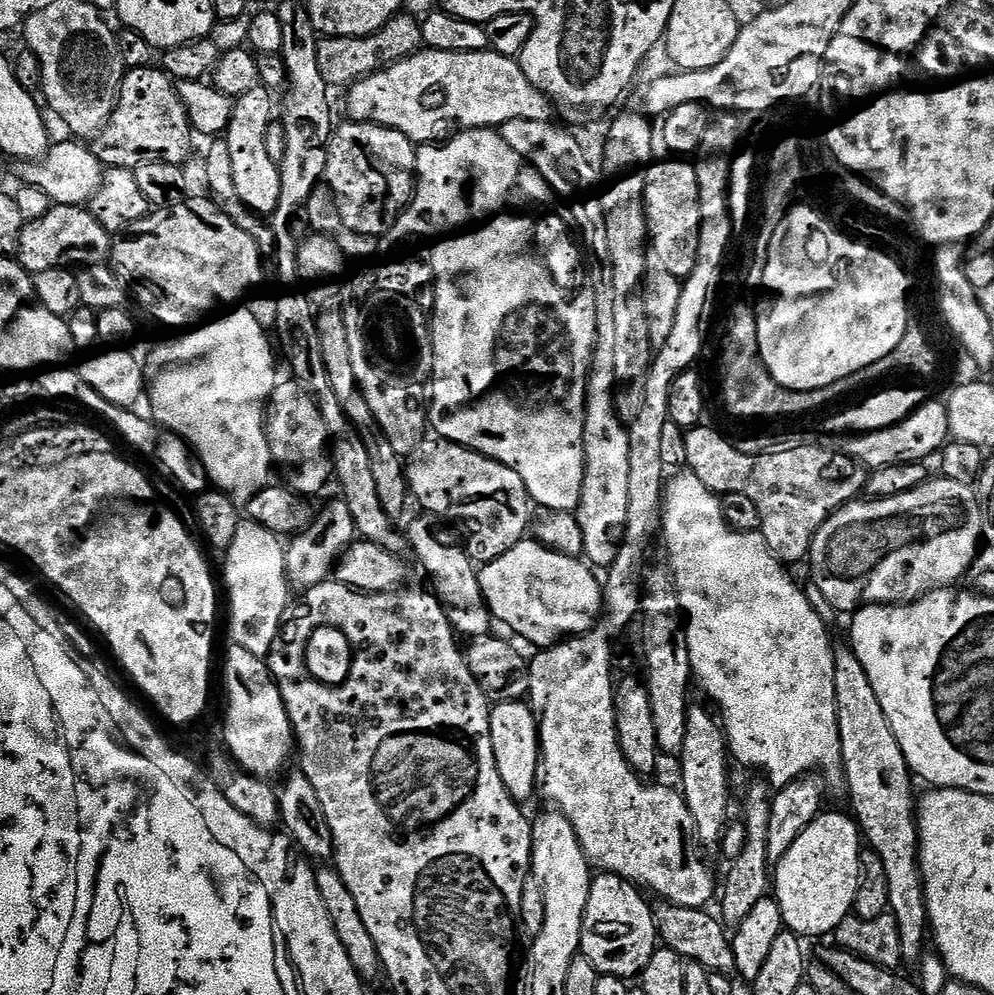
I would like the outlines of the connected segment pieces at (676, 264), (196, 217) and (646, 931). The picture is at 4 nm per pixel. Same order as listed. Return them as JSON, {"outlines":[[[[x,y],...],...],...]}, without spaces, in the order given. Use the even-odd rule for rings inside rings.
{"outlines":[[[[657,159],[644,172],[644,217],[648,223],[650,252],[659,267],[686,278],[698,262],[698,238],[702,226],[698,174],[695,163],[687,159],[664,159],[668,160]]],[[[208,198],[201,200],[188,200],[187,203],[175,204],[173,208],[158,208],[149,211],[148,215],[141,218],[137,224],[131,225],[130,231],[127,234],[113,239],[112,251],[110,253],[111,267],[114,269],[116,275],[120,277],[121,281],[123,281],[127,287],[128,284],[132,287],[133,294],[136,295],[150,311],[152,311],[154,319],[161,320],[161,322],[168,328],[180,328],[176,330],[188,330],[193,326],[199,325],[205,318],[213,315],[211,312],[214,311],[215,308],[220,308],[223,304],[232,304],[228,306],[239,305],[241,301],[243,301],[240,299],[242,299],[251,288],[259,286],[260,279],[264,276],[263,263],[265,263],[265,261],[262,259],[259,246],[257,246],[254,238],[251,237],[250,234],[246,234],[245,230],[240,230],[227,214]]],[[[600,874],[593,879],[582,922],[580,952],[601,976],[639,977],[656,953],[658,933],[654,908],[644,901],[643,895],[631,880],[615,874]]]]}

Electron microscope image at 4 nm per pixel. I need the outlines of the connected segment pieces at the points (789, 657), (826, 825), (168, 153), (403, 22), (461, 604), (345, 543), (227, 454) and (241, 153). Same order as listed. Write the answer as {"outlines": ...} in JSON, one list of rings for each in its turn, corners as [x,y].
{"outlines":[[[[684,470],[677,476],[680,476],[677,480],[667,481],[664,494],[662,541],[668,551],[666,563],[680,591],[692,675],[701,690],[720,707],[718,716],[735,763],[737,760],[761,768],[772,776],[771,783],[776,786],[789,784],[817,770],[828,772],[829,785],[841,783],[840,731],[834,690],[836,654],[823,618],[816,613],[807,594],[792,581],[788,573],[791,571],[768,549],[759,532],[734,531],[722,514],[717,493],[710,491],[692,472]]],[[[821,811],[816,819],[798,834],[794,846],[786,850],[774,868],[774,899],[778,902],[784,919],[784,928],[795,932],[801,938],[824,936],[835,933],[836,928],[847,916],[853,915],[858,894],[860,877],[860,853],[862,851],[862,833],[853,817],[840,812]]],[[[160,66],[147,68],[129,68],[124,73],[124,81],[120,87],[120,99],[116,101],[116,109],[108,124],[100,131],[100,135],[91,141],[92,153],[108,168],[135,169],[146,162],[170,162],[183,165],[193,155],[192,140],[194,133],[188,121],[186,106],[182,106],[182,98],[178,94],[176,84],[171,76]]],[[[401,14],[382,30],[378,30],[369,36],[362,38],[338,38],[337,36],[326,36],[317,39],[318,70],[322,70],[322,78],[328,84],[329,89],[347,89],[366,78],[382,71],[384,68],[394,66],[406,58],[410,58],[415,52],[424,48],[422,38],[422,26],[420,20],[411,14]]],[[[416,520],[406,528],[406,540],[410,548],[416,551],[425,574],[432,579],[431,591],[448,609],[450,622],[461,637],[475,638],[489,635],[493,631],[494,617],[488,609],[488,603],[484,601],[477,565],[463,547],[451,548],[450,545],[443,544],[432,529],[433,521],[428,520]]],[[[344,499],[332,500],[324,509],[319,509],[312,523],[303,532],[291,537],[286,548],[288,582],[293,589],[307,590],[318,586],[333,575],[341,556],[358,539],[354,514]]],[[[240,306],[229,312],[232,312],[229,316],[208,322],[213,324],[193,327],[177,335],[180,336],[177,340],[161,346],[160,360],[165,368],[150,380],[151,415],[161,429],[164,427],[169,433],[188,441],[192,451],[206,466],[209,481],[219,491],[227,492],[233,498],[244,498],[269,487],[271,480],[268,479],[272,472],[274,476],[274,461],[268,445],[266,405],[276,388],[276,369],[266,329],[258,324],[247,307]]],[[[257,86],[254,90],[246,90],[246,94],[235,97],[226,133],[238,198],[249,210],[264,218],[271,217],[275,212],[280,193],[280,170],[266,150],[266,130],[273,122],[272,96],[264,86]]]]}

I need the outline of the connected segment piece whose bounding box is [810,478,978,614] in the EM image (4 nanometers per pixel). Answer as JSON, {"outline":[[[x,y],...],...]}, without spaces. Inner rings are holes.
{"outline":[[[943,478],[929,479],[927,484],[918,486],[914,490],[910,490],[906,494],[898,494],[894,498],[882,498],[881,500],[869,499],[868,504],[860,504],[861,502],[853,502],[844,505],[839,512],[832,513],[825,519],[823,526],[818,530],[818,534],[812,543],[812,551],[810,553],[810,565],[812,564],[812,580],[816,583],[816,588],[820,591],[820,596],[832,608],[837,608],[840,612],[851,614],[857,608],[863,608],[862,596],[858,594],[858,586],[850,588],[848,584],[848,576],[860,578],[866,576],[870,572],[868,568],[868,552],[860,550],[860,534],[862,534],[862,526],[854,528],[854,520],[874,520],[874,518],[882,518],[882,516],[890,516],[890,514],[898,514],[910,508],[918,508],[918,506],[926,506],[926,504],[934,504],[940,500],[948,500],[948,498],[960,498],[966,504],[972,504],[972,500],[978,495],[975,487],[963,484],[962,482],[954,482],[953,480],[945,480]],[[844,556],[853,556],[852,560],[844,560]]]}

